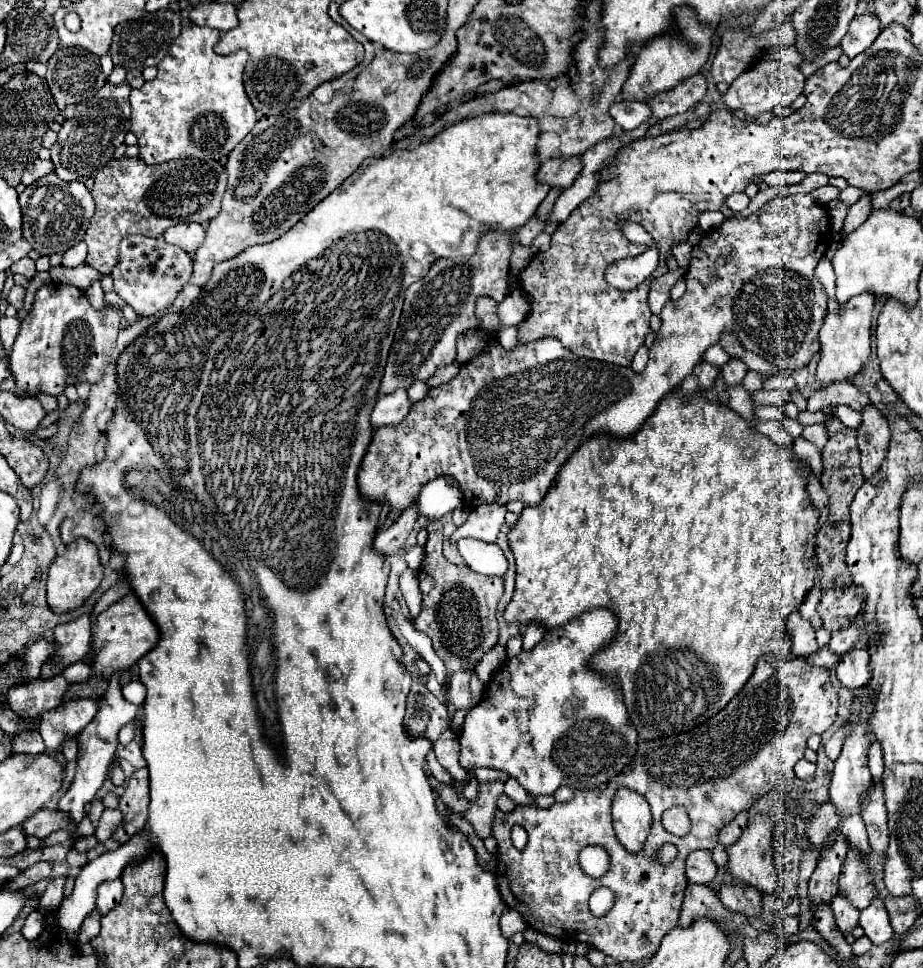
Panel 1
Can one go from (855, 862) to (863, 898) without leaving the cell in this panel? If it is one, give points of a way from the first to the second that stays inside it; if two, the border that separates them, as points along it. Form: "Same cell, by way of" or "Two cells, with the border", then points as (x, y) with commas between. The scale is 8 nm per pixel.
Same cell, by way of (858, 895)

